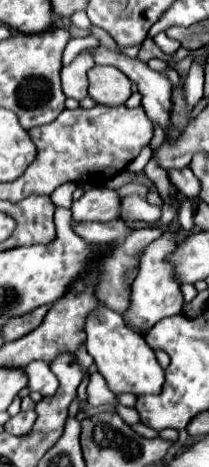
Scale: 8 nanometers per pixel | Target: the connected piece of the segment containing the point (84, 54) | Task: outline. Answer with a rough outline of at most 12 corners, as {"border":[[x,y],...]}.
{"border":[[83,49],[61,69],[63,93],[87,97],[87,71],[95,67],[91,49]]}

